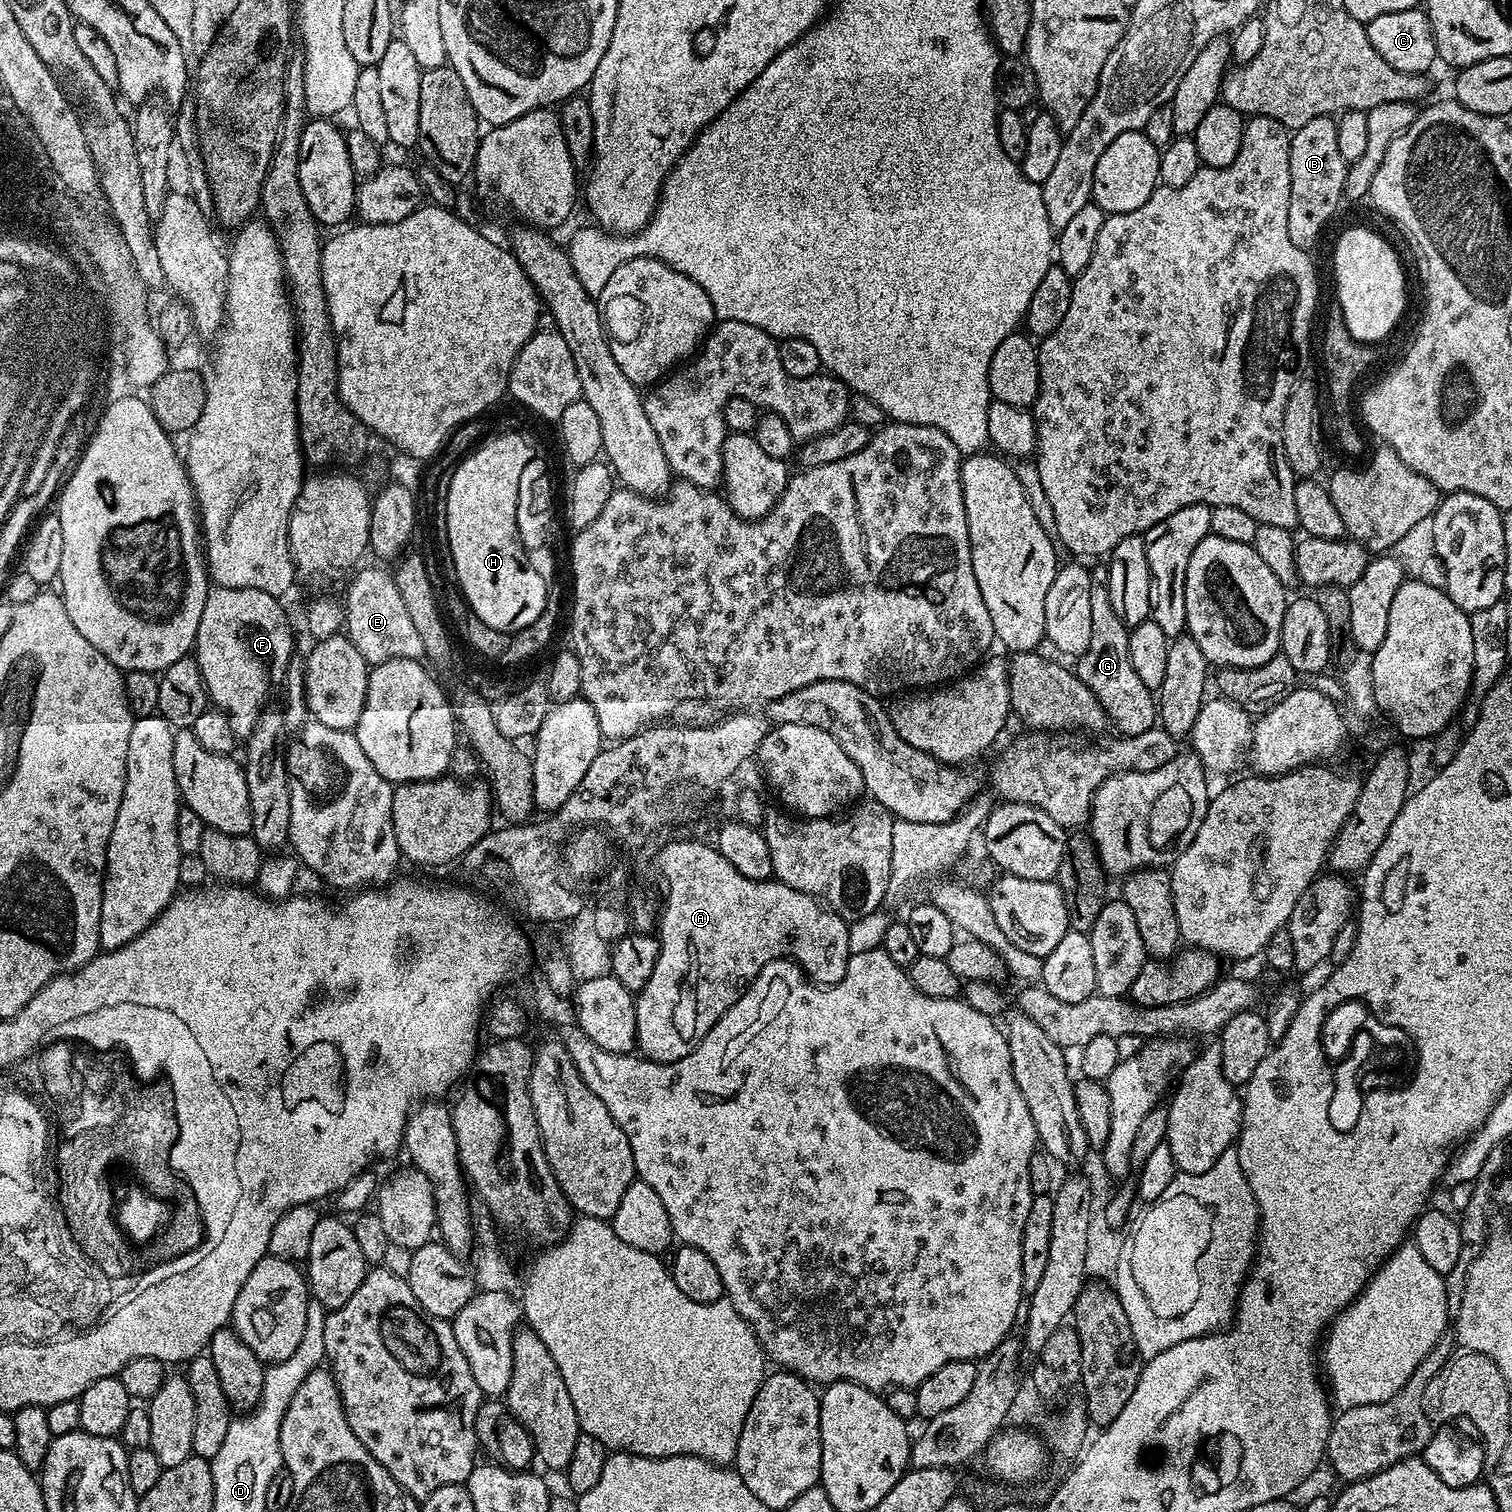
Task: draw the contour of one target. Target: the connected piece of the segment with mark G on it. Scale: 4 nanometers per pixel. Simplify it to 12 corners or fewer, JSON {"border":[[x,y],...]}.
{"border":[[1091,569],[1090,644],[1074,671],[1120,736],[1157,727],[1108,569]]}

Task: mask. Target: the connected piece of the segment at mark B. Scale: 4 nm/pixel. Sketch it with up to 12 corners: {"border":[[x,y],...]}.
{"border":[[1315,116],[1291,133],[1290,242],[1320,240],[1349,161],[1336,120]]}

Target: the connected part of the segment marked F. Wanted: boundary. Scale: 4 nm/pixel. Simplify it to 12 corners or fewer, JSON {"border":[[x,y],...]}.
{"border":[[209,587],[194,659],[246,738],[293,659],[277,597]]}

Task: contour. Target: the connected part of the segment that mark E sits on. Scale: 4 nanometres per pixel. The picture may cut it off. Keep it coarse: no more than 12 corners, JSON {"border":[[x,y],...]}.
{"border":[[395,575],[348,584],[346,635],[369,666],[420,660]]}

